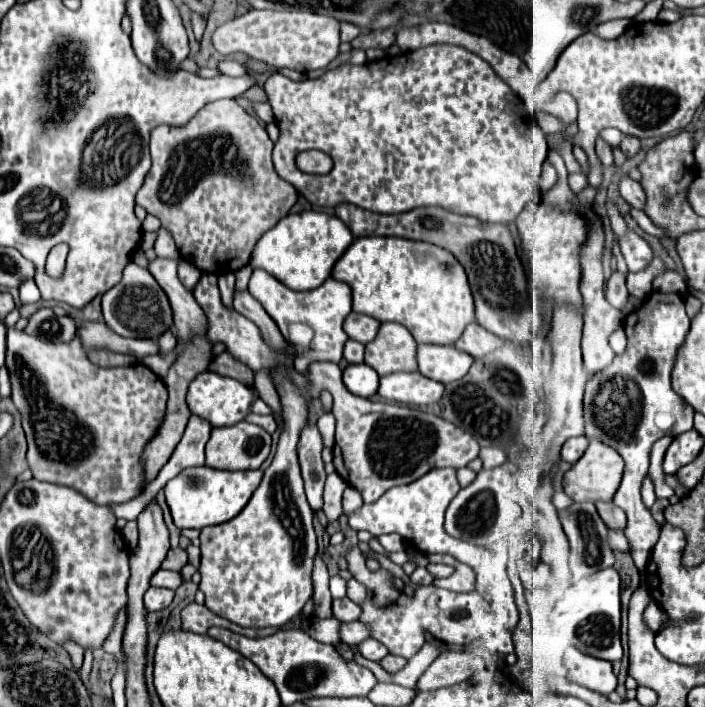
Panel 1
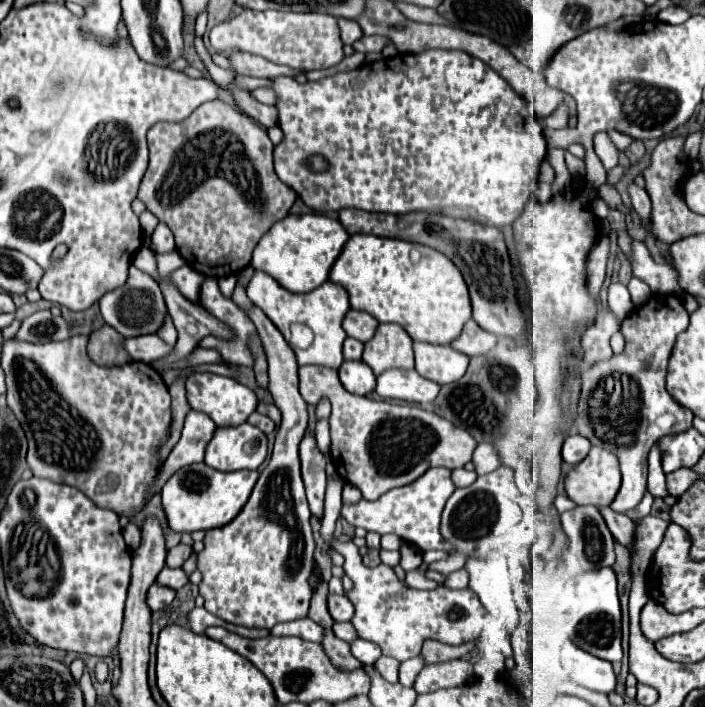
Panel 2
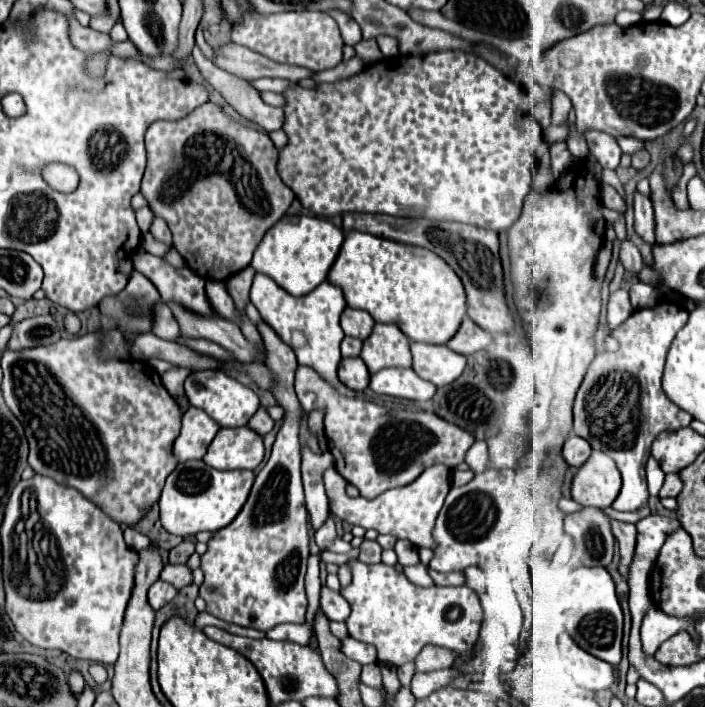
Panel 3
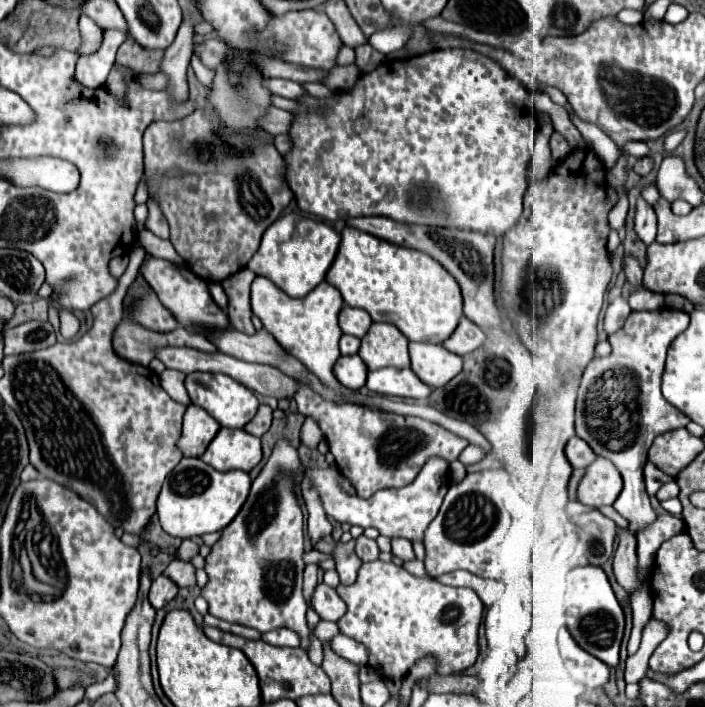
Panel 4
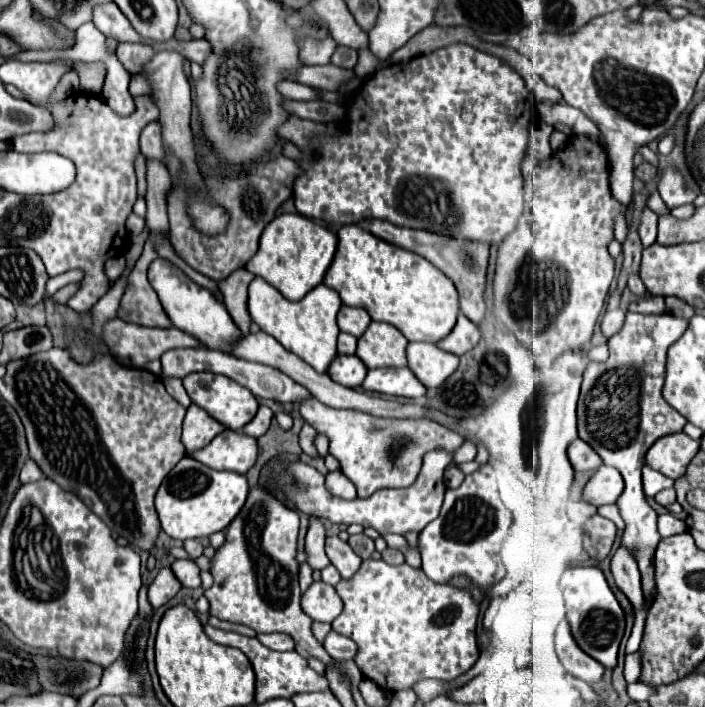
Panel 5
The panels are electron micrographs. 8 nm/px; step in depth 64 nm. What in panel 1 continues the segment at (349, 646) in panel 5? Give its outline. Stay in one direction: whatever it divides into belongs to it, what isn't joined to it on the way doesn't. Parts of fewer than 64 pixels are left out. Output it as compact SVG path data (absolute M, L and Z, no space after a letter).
M374 638L362 640L362 642L358 644L358 652L360 652L360 656L364 656L364 658L368 658L368 660L374 660L374 662L382 660L382 658L388 654L388 650L386 650L380 642L376 642Z

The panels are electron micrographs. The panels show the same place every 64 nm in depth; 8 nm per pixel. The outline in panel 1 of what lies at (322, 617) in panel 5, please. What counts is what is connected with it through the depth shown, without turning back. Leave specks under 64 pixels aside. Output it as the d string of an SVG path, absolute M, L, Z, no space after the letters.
M336 598L332 602L332 612L334 612L336 620L340 620L340 622L352 622L352 620L358 620L358 616L360 616L362 610L350 598L340 598L340 600Z

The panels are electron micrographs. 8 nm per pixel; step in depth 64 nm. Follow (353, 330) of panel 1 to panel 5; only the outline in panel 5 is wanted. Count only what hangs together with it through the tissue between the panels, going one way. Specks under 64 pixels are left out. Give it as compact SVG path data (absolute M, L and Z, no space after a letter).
M342 306L336 320L340 332L348 332L356 338L360 338L360 334L364 334L368 324L372 322L370 314L364 308L352 308L352 306Z

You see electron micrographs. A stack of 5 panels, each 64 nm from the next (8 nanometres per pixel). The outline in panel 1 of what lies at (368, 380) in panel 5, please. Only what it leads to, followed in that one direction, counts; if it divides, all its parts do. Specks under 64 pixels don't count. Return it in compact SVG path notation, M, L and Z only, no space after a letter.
M392 372L380 378L378 394L384 400L406 406L430 406L442 398L444 384L430 380L420 372Z

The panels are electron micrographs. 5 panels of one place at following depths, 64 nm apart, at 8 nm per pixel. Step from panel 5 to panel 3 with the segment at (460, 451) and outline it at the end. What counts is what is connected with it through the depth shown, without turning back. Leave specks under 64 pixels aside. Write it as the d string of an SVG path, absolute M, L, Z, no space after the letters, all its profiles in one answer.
M474 442L464 460L472 472L484 472L488 466L488 446L486 442Z

